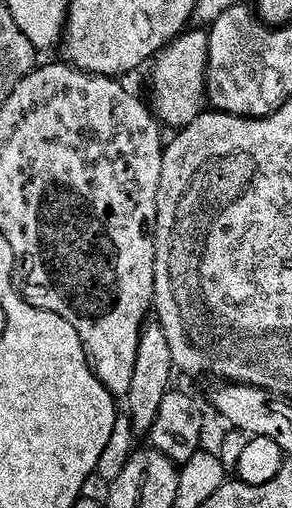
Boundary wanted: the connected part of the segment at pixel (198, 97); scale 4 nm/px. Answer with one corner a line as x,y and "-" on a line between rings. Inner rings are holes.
205,29
188,30
165,46
152,64
152,102
155,117
167,128
181,130
195,121
206,106
206,71
210,61
210,40

